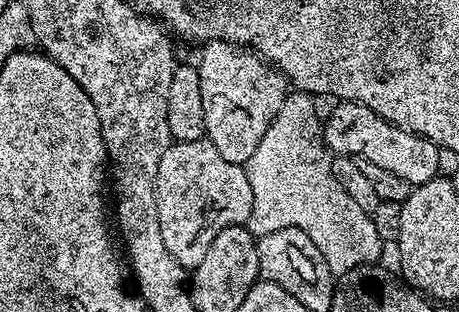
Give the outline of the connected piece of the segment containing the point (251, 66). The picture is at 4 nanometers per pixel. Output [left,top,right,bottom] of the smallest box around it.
[198,41,290,166]

